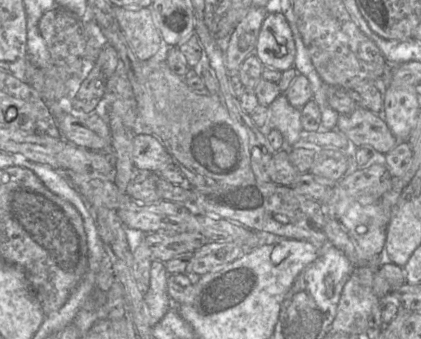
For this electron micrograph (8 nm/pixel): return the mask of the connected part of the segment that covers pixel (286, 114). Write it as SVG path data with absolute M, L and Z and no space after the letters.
M280 94L268 107L269 117L260 131L267 136L269 131L276 129L282 134L287 148L298 145L304 139L300 109L294 108L285 94Z

